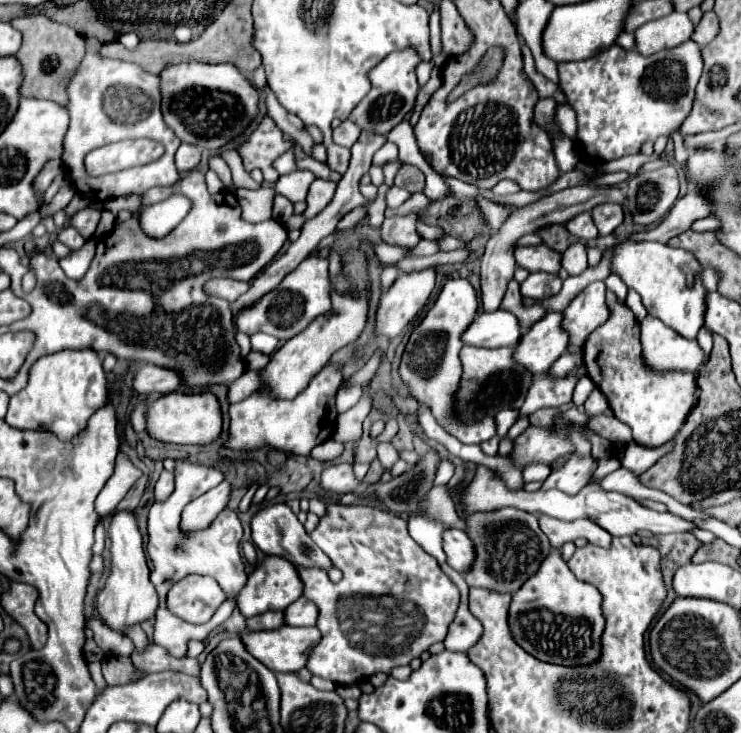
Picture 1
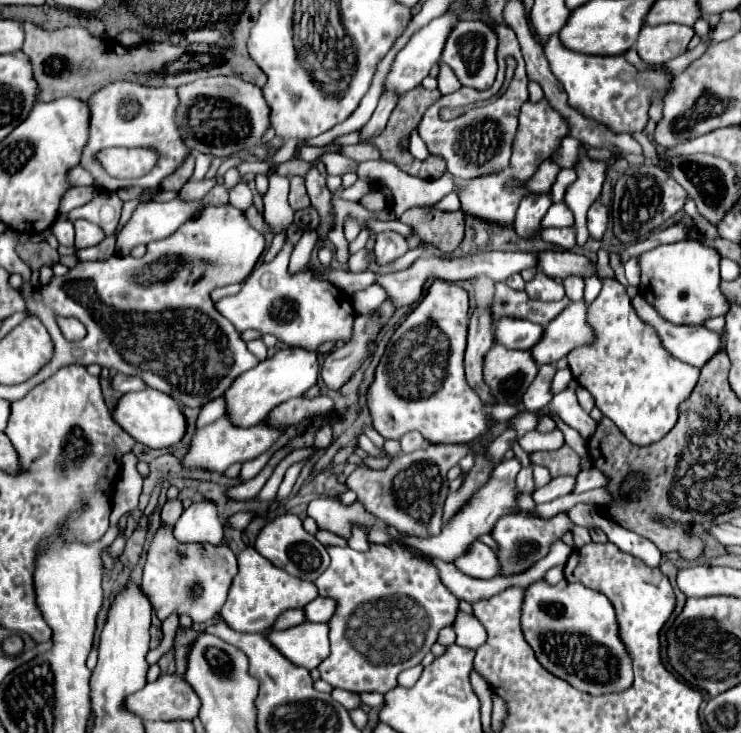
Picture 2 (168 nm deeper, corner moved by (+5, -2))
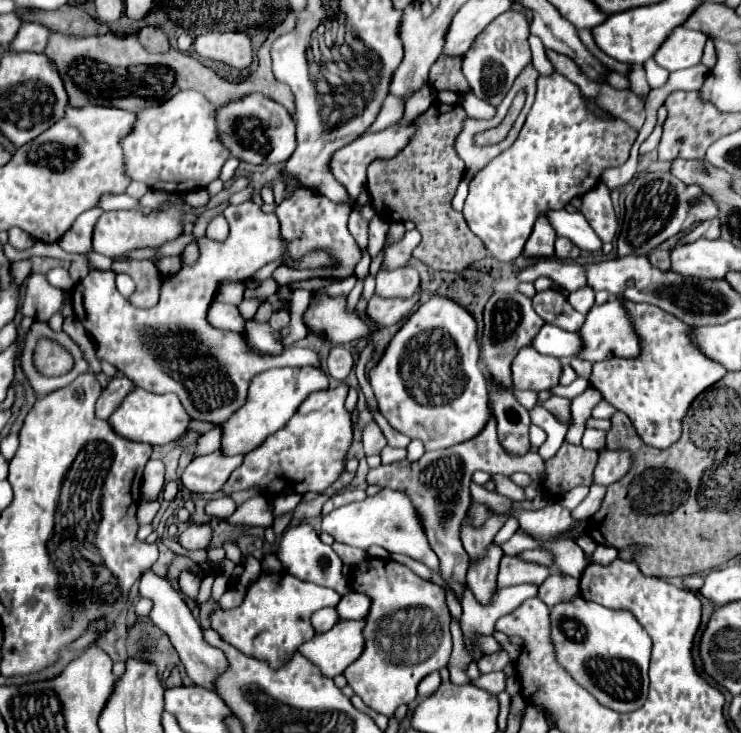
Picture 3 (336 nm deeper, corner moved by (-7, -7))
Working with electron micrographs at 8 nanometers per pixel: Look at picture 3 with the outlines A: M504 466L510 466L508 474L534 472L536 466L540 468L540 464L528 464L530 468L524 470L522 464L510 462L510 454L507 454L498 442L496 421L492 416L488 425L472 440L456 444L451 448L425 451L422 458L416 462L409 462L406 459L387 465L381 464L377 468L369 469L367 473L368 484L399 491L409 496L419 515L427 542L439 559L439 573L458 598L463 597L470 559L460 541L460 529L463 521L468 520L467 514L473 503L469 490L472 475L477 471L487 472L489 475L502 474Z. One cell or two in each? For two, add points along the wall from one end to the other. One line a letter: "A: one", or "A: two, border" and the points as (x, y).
A: one

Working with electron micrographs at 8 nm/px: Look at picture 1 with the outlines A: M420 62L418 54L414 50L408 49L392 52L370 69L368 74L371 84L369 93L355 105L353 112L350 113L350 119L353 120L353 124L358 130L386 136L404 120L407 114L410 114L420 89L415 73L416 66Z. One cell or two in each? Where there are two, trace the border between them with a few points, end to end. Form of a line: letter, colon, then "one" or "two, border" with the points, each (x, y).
A: one

